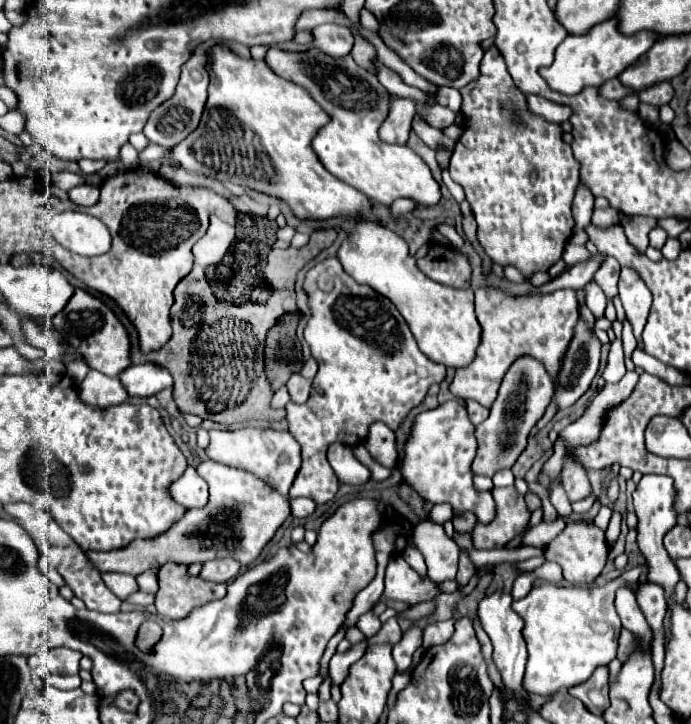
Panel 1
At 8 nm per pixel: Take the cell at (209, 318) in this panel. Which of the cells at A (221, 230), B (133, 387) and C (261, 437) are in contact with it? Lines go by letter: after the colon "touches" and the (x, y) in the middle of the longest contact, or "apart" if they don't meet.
A: touches (200, 266)
B: touches (167, 369)
C: touches (245, 424)

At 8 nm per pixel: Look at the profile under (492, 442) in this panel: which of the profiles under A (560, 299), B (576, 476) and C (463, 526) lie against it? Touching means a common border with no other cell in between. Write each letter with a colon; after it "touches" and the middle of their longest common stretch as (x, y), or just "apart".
A: touches (512, 364)
B: apart
C: apart

